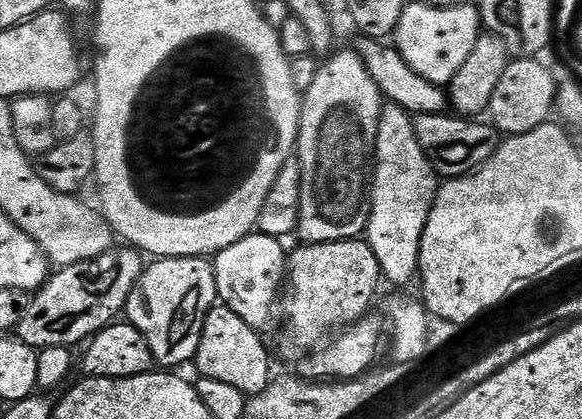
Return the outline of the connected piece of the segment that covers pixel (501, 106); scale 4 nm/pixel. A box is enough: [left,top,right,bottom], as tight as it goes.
[487,58,558,137]

